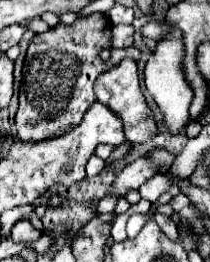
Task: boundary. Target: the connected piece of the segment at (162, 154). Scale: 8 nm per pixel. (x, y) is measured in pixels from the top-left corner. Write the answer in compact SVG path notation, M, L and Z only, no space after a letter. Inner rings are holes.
M154 150L150 156L136 158L128 166L120 170L120 174L114 178L112 186L108 188L108 194L114 194L118 198L126 196L130 190L138 190L146 180L150 180L156 174L156 164L158 162L174 162L174 156L166 150Z

